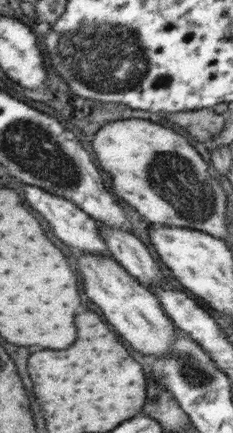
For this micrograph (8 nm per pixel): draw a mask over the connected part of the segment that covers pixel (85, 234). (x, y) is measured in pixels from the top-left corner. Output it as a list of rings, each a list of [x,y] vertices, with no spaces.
[[[23,186],[23,192],[25,192],[27,200],[31,200],[31,204],[35,204],[35,212],[39,212],[49,222],[49,226],[57,238],[61,238],[63,242],[67,242],[71,246],[77,246],[79,250],[83,250],[87,254],[113,257],[108,242],[102,239],[97,230],[97,221],[83,212],[76,204],[61,198],[61,196],[53,196],[53,194],[49,194],[41,188],[35,188],[35,186]]]

